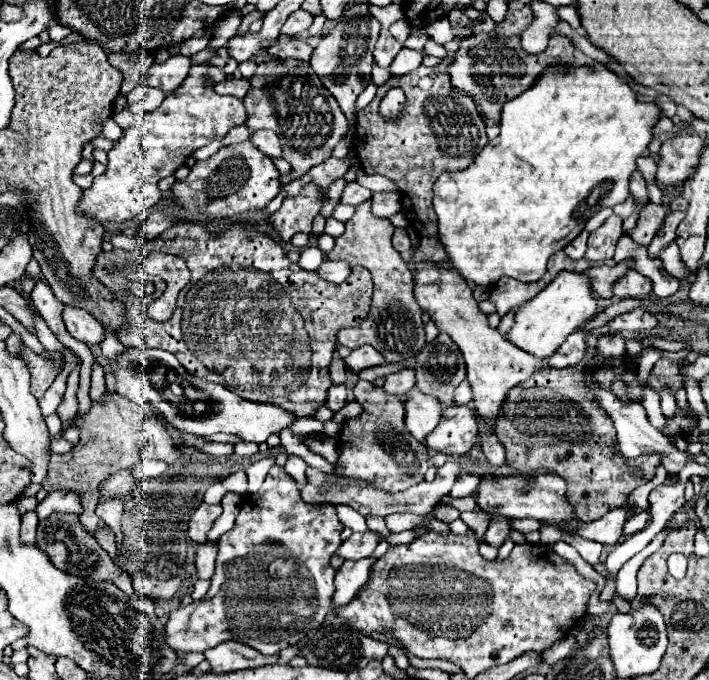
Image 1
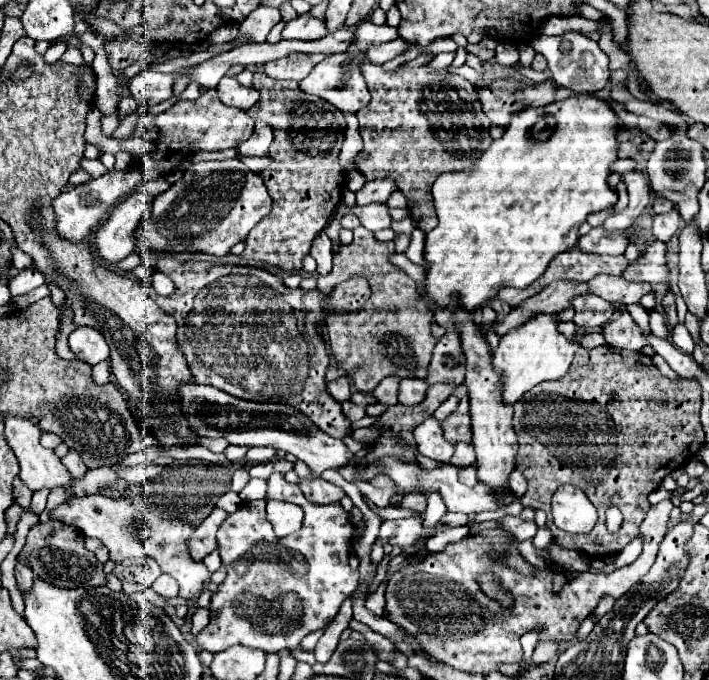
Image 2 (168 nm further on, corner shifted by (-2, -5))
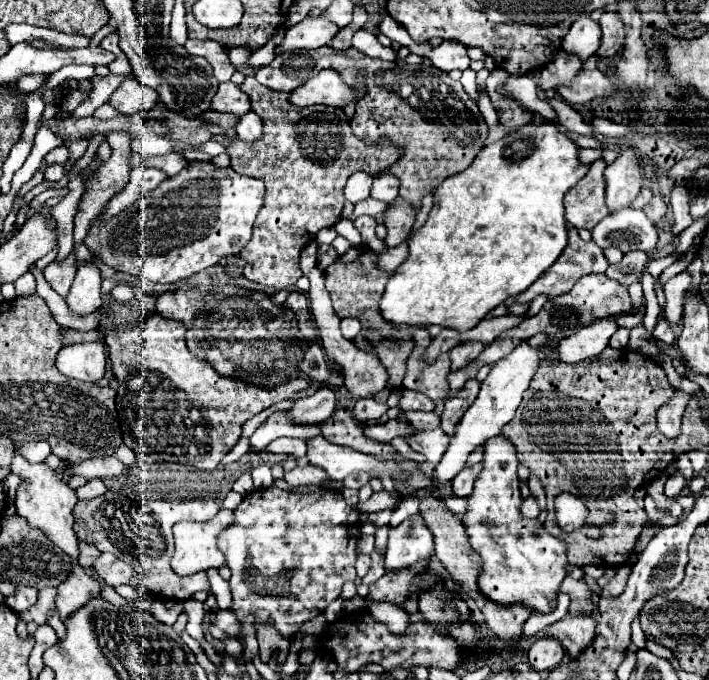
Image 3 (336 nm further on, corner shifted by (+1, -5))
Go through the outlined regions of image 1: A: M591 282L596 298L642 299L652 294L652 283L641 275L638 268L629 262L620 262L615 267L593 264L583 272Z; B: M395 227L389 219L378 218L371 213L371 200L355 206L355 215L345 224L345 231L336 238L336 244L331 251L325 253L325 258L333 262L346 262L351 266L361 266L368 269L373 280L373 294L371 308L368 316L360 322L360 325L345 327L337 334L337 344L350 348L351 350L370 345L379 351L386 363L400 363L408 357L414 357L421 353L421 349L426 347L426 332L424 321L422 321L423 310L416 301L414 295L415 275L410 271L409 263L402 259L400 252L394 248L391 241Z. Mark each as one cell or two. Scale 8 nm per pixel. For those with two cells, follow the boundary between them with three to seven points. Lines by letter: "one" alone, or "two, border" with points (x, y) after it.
A: two, border (633, 268), (626, 271), (611, 286), (615, 298)
B: one

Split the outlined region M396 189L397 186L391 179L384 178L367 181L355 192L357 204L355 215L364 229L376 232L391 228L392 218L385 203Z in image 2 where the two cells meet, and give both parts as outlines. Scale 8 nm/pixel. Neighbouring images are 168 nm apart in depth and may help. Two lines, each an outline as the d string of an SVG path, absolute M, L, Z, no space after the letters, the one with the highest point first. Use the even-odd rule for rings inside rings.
M388 178L367 181L355 192L356 204L362 207L372 203L386 203L396 189L395 183Z
M372 203L367 206L357 206L356 217L364 229L376 232L391 228L392 218L389 214L389 207L385 203Z

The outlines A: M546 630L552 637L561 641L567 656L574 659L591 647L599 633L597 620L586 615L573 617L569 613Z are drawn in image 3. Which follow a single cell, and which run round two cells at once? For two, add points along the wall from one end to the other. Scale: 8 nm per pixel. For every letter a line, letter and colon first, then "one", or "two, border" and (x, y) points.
A: one

